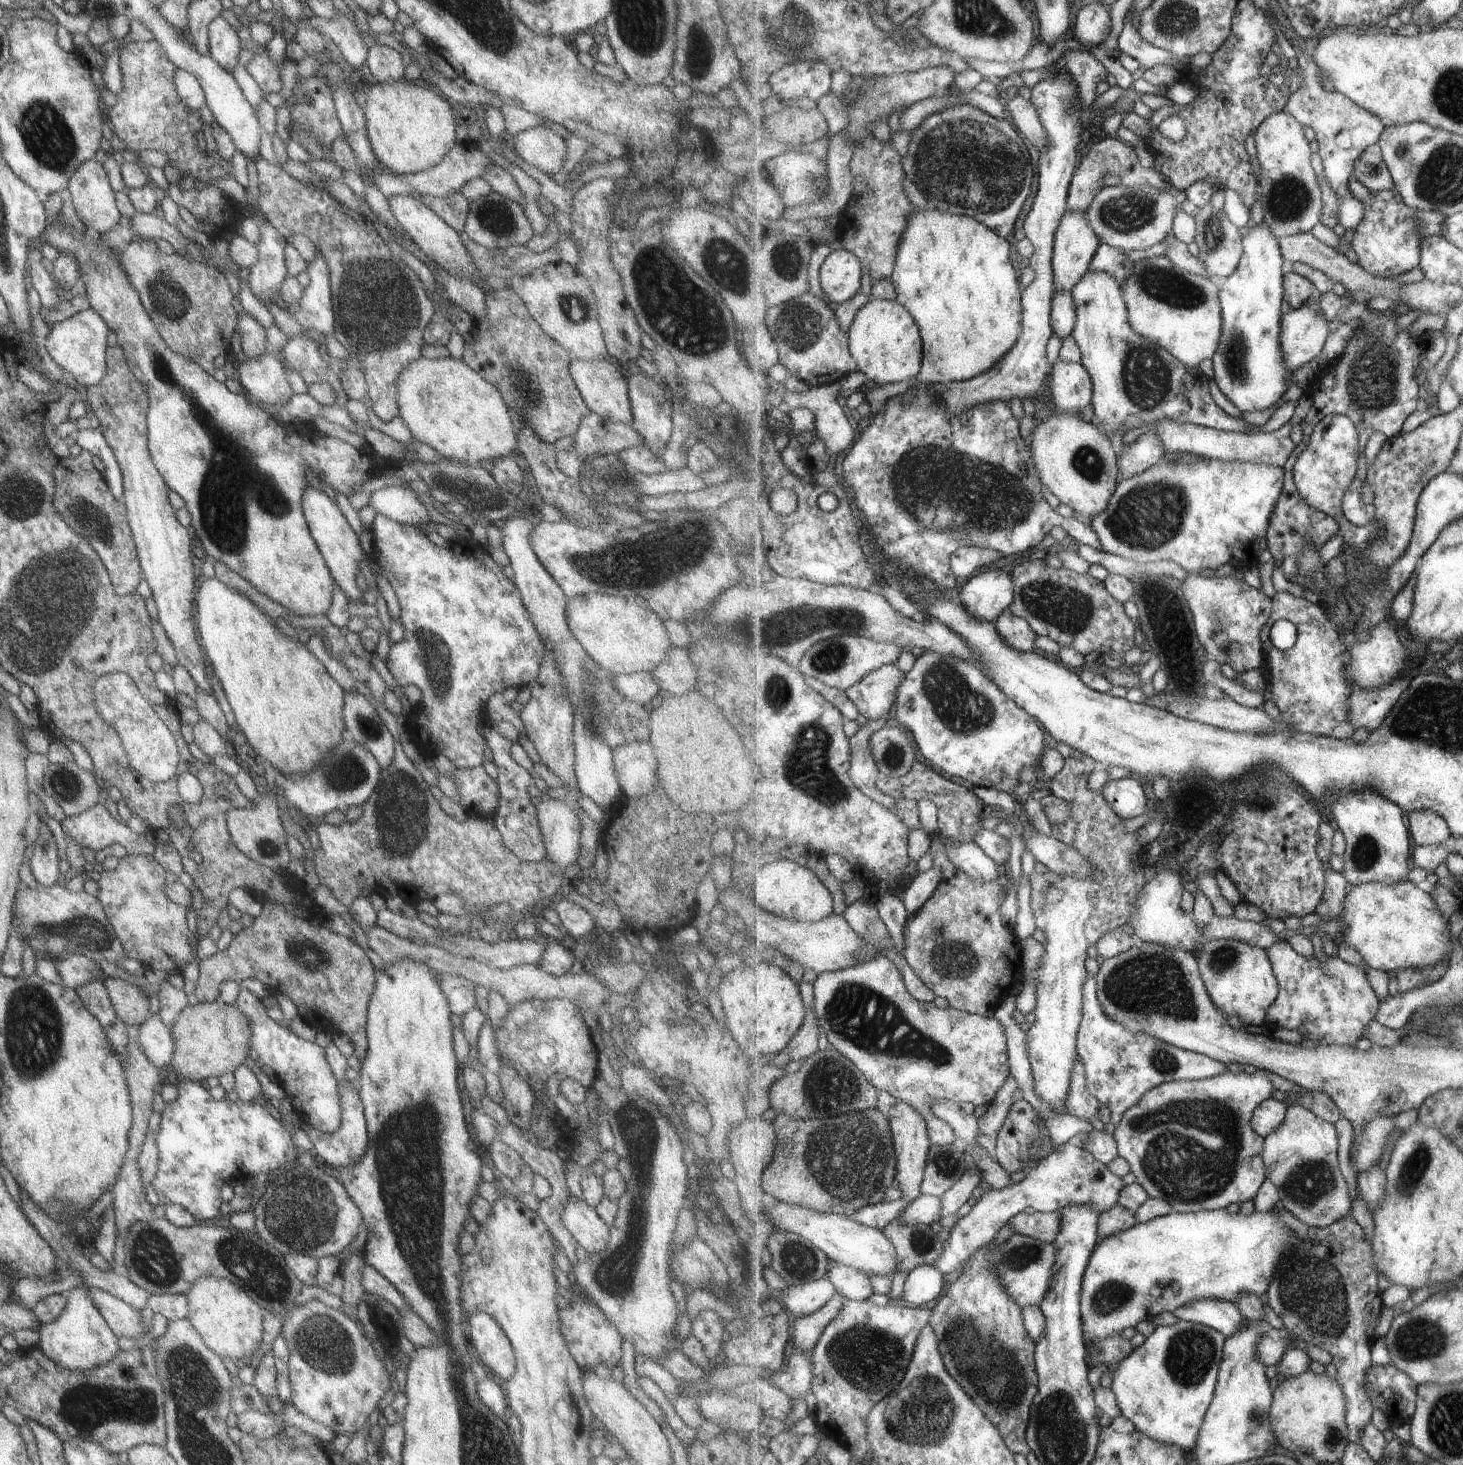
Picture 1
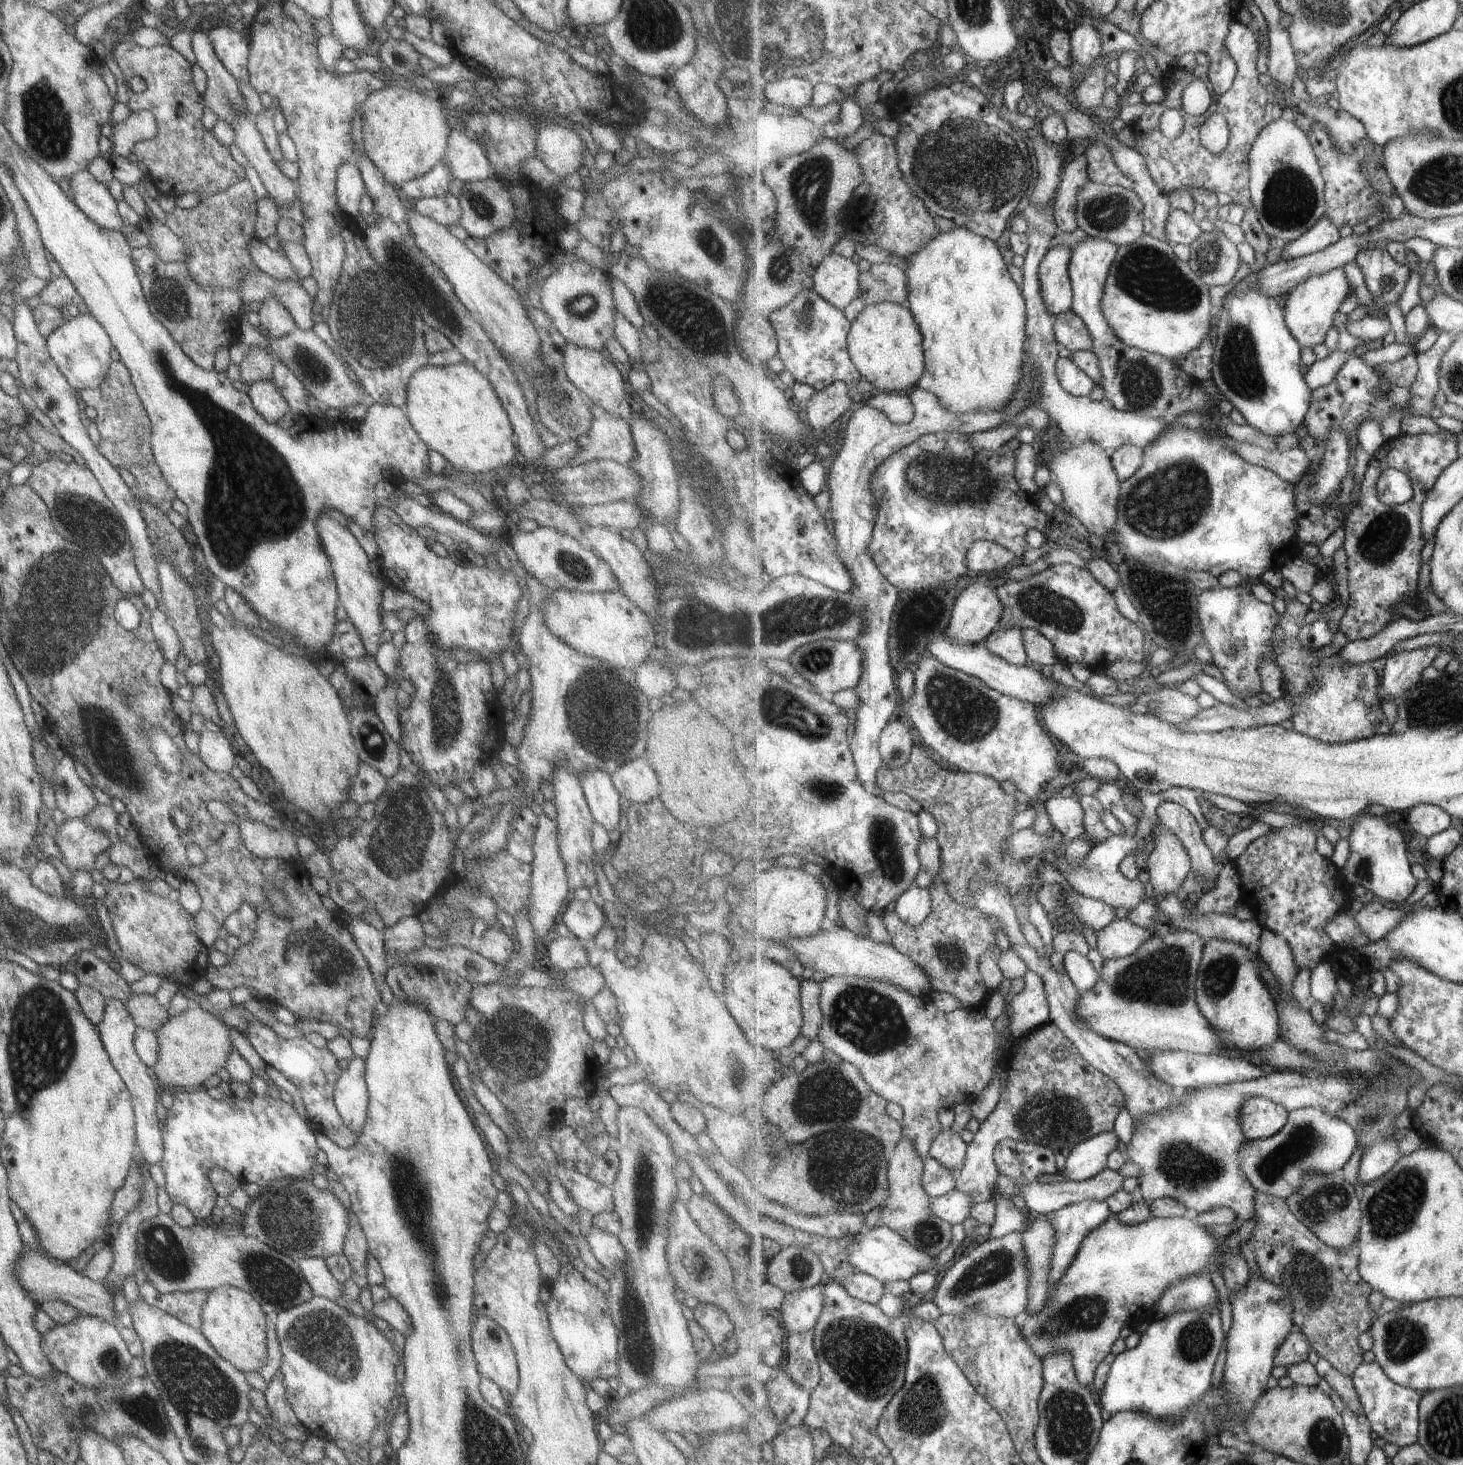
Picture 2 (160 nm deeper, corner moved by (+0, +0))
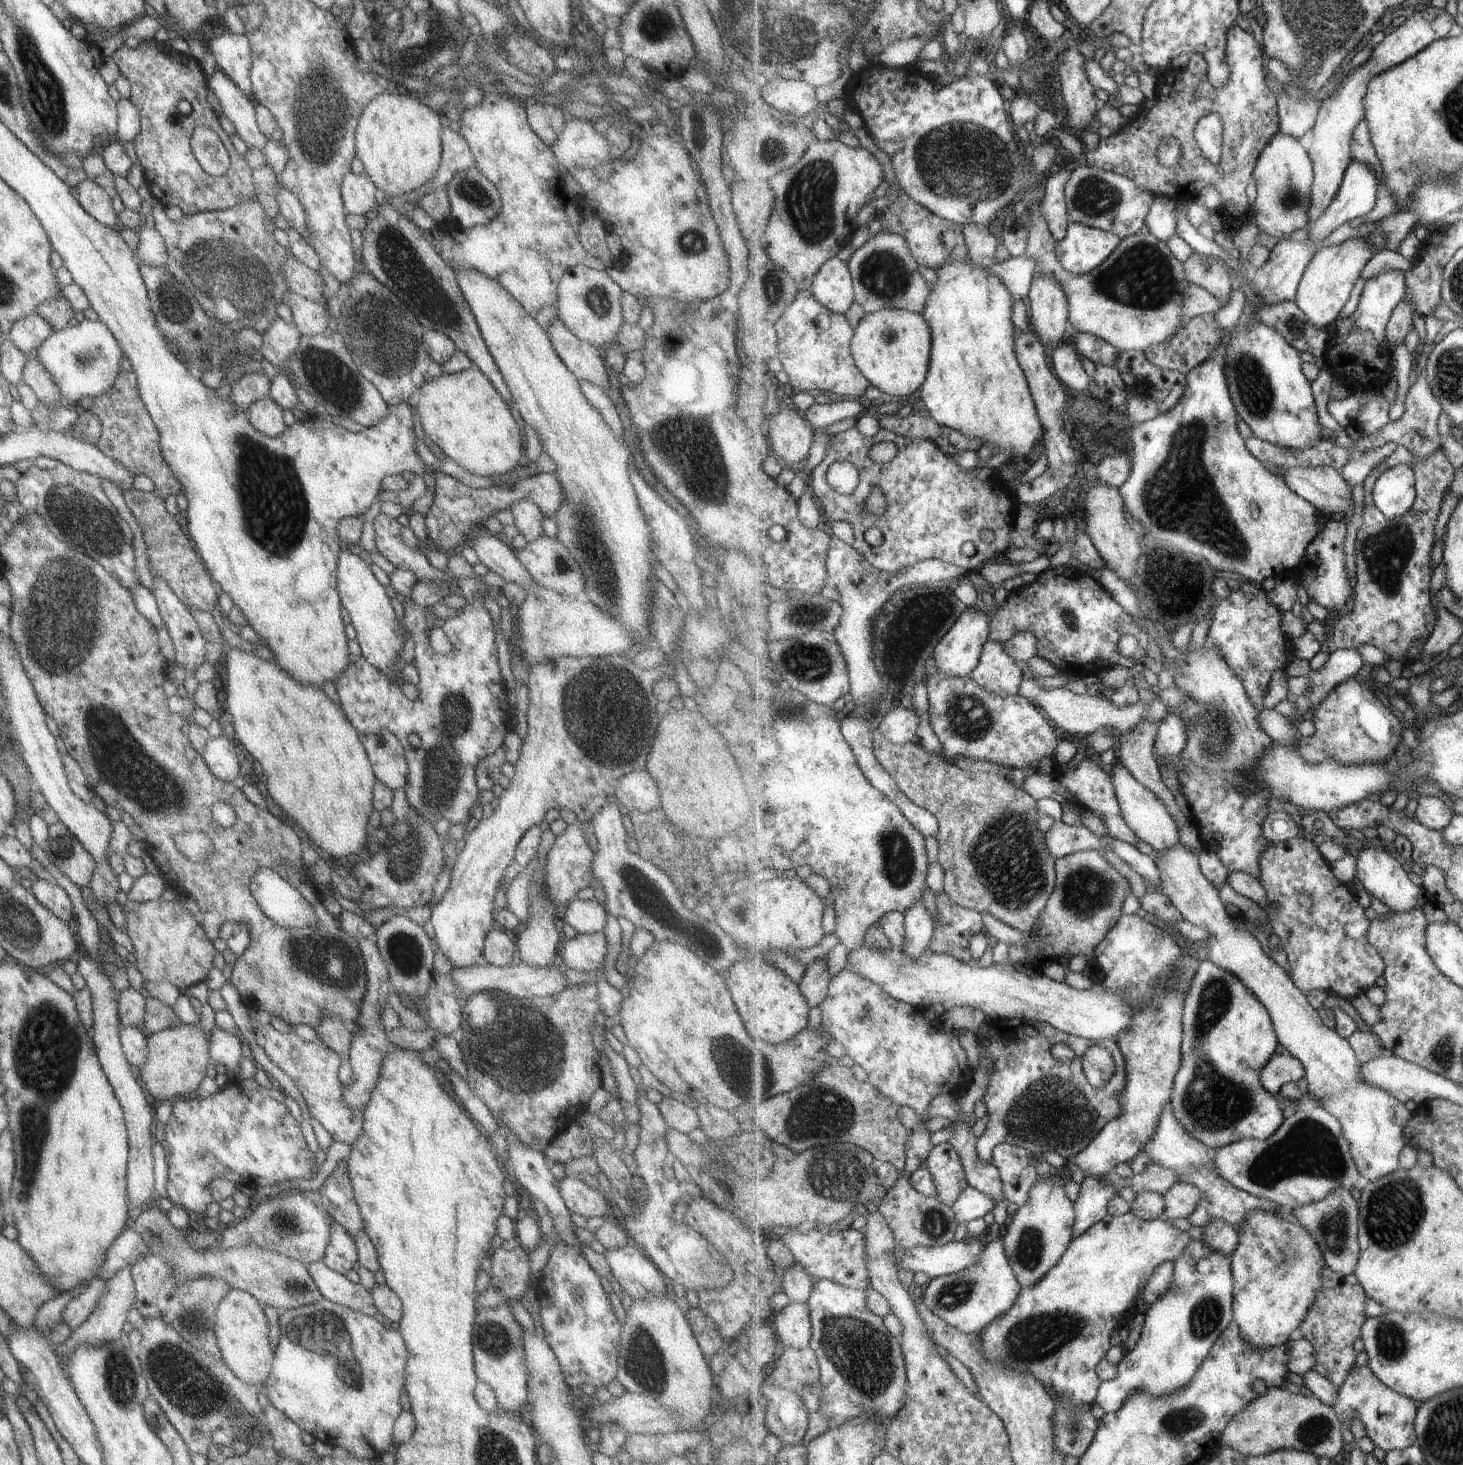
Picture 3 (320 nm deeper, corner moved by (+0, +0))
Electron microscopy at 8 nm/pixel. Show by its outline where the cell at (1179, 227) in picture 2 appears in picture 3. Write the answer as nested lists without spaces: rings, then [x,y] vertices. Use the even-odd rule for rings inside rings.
[[[1163,195],[1157,196],[1147,213],[1145,224],[1149,234],[1159,240],[1169,240],[1171,236],[1177,235],[1178,214],[1175,201]]]

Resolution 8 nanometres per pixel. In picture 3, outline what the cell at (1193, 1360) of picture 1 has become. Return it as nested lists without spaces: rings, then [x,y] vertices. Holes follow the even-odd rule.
[[[1193,1239],[1175,1262],[1175,1282],[1170,1291],[1160,1296],[1160,1302],[1147,1306],[1141,1335],[1130,1352],[1120,1360],[1120,1375],[1110,1381],[1102,1381],[1095,1403],[1106,1413],[1116,1413],[1124,1407],[1132,1392],[1147,1391],[1156,1397],[1170,1395],[1188,1387],[1196,1378],[1201,1364],[1211,1355],[1221,1333],[1234,1321],[1234,1286],[1232,1258],[1212,1249],[1203,1239]]]

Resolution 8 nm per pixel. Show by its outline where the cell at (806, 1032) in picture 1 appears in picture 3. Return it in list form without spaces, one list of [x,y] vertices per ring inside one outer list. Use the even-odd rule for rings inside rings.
[[[826,956],[822,959],[815,959],[807,966],[805,976],[798,985],[811,1007],[819,1006],[827,998],[833,977],[829,972]]]

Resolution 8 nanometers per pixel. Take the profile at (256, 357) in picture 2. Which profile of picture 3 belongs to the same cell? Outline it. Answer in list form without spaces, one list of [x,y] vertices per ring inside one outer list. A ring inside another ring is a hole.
[[[244,373],[230,388],[228,401],[244,413],[249,405],[268,394],[270,385],[265,373]]]

